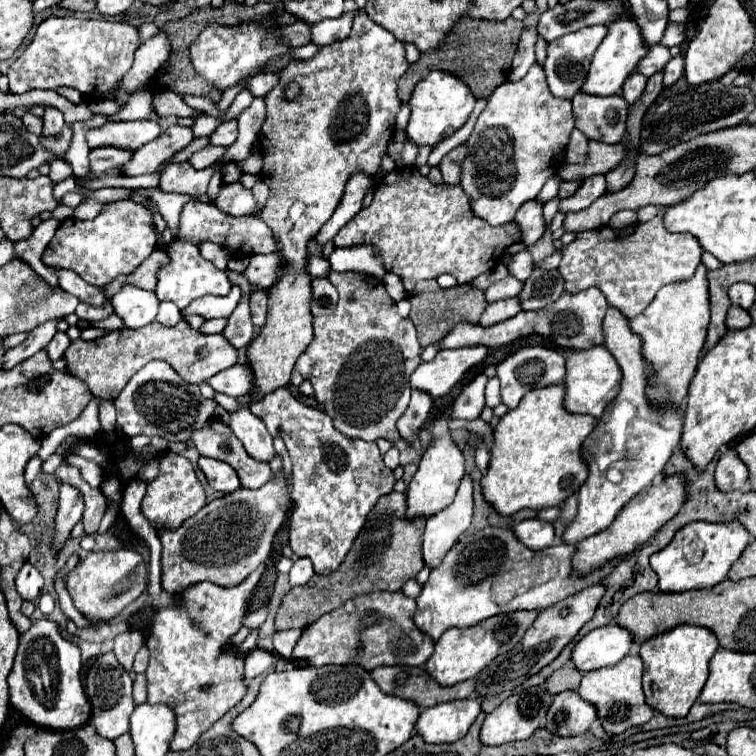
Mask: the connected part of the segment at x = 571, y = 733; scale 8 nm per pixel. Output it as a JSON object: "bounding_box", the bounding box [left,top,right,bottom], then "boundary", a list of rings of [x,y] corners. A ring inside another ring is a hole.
{"bounding_box":[545,691,597,737],"boundary":[[[563,691],[553,697],[545,729],[557,737],[575,737],[585,733],[595,719],[597,713],[591,703],[585,703],[575,691]]]}

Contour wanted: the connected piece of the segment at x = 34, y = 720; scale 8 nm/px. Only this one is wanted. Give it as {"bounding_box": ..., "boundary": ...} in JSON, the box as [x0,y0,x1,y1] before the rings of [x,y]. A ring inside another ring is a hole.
{"bounding_box":[9,621,91,729],"boundary":[[[35,621],[27,633],[19,637],[15,665],[9,675],[11,705],[15,711],[37,727],[75,729],[89,721],[91,705],[81,683],[81,651],[75,643],[61,637],[53,621]]]}

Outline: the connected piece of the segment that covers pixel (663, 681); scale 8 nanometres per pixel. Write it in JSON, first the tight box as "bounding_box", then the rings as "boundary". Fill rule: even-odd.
{"bounding_box":[639,625,717,717],"boundary":[[[679,625],[643,643],[639,655],[643,659],[643,691],[647,705],[665,717],[685,717],[707,681],[709,661],[717,647],[715,635],[695,625]]]}

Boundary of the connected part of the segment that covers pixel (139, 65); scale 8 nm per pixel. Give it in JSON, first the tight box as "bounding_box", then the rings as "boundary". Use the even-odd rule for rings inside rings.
{"bounding_box":[121,31,171,91],"boundary":[[[161,31],[157,37],[147,39],[135,53],[135,63],[131,67],[131,71],[127,73],[127,77],[121,81],[121,87],[129,89],[129,91],[139,91],[145,89],[147,83],[151,81],[151,77],[159,71],[161,65],[165,65],[165,61],[171,55],[171,43],[165,31]]]}

